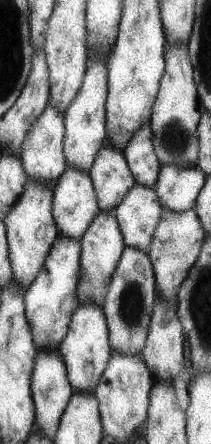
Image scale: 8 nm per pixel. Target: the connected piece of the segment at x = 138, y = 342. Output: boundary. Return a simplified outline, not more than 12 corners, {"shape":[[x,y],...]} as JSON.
{"shape":[[124,246],[103,296],[107,342],[141,354],[153,312],[149,257]]}

